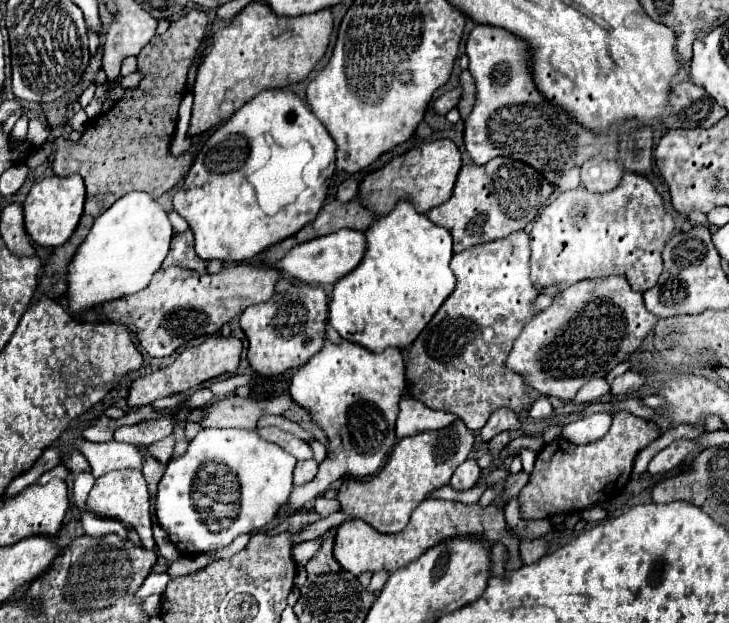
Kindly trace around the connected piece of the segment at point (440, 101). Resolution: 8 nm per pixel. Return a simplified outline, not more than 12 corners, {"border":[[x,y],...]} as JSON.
{"border":[[454,88],[432,102],[436,114],[446,114],[458,104],[460,88]]}

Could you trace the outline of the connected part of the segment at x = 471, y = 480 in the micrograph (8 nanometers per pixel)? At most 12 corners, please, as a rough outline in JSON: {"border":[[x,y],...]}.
{"border":[[468,458],[454,470],[450,486],[468,490],[480,478],[476,458]]}

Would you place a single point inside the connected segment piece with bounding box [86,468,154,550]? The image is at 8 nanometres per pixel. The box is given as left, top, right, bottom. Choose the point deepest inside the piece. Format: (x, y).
(123, 495)

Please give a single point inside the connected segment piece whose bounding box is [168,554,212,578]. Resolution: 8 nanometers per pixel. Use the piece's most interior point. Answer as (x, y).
(187, 564)

